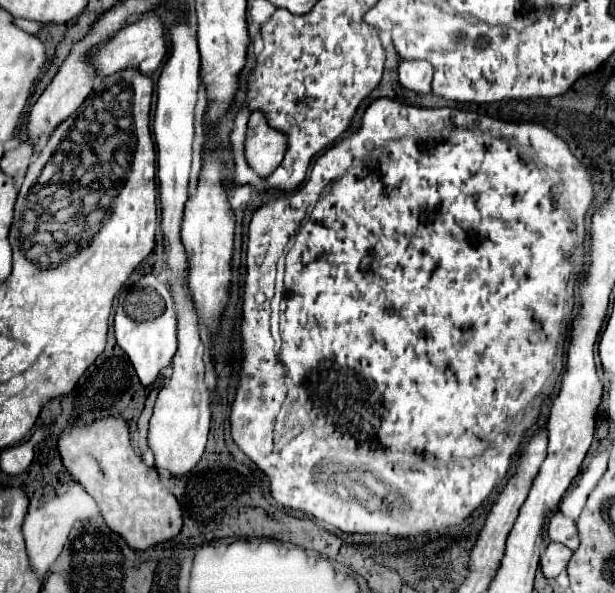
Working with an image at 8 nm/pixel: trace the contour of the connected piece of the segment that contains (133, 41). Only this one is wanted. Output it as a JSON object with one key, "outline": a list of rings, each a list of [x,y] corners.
{"outline":[[[144,16],[142,20],[122,28],[120,32],[116,32],[110,42],[102,44],[94,56],[92,56],[92,64],[96,66],[98,74],[100,76],[106,76],[106,74],[112,74],[116,70],[124,70],[128,66],[136,66],[140,68],[140,72],[144,74],[152,74],[164,60],[168,52],[168,42],[164,38],[164,22],[158,18],[158,16]]]}

